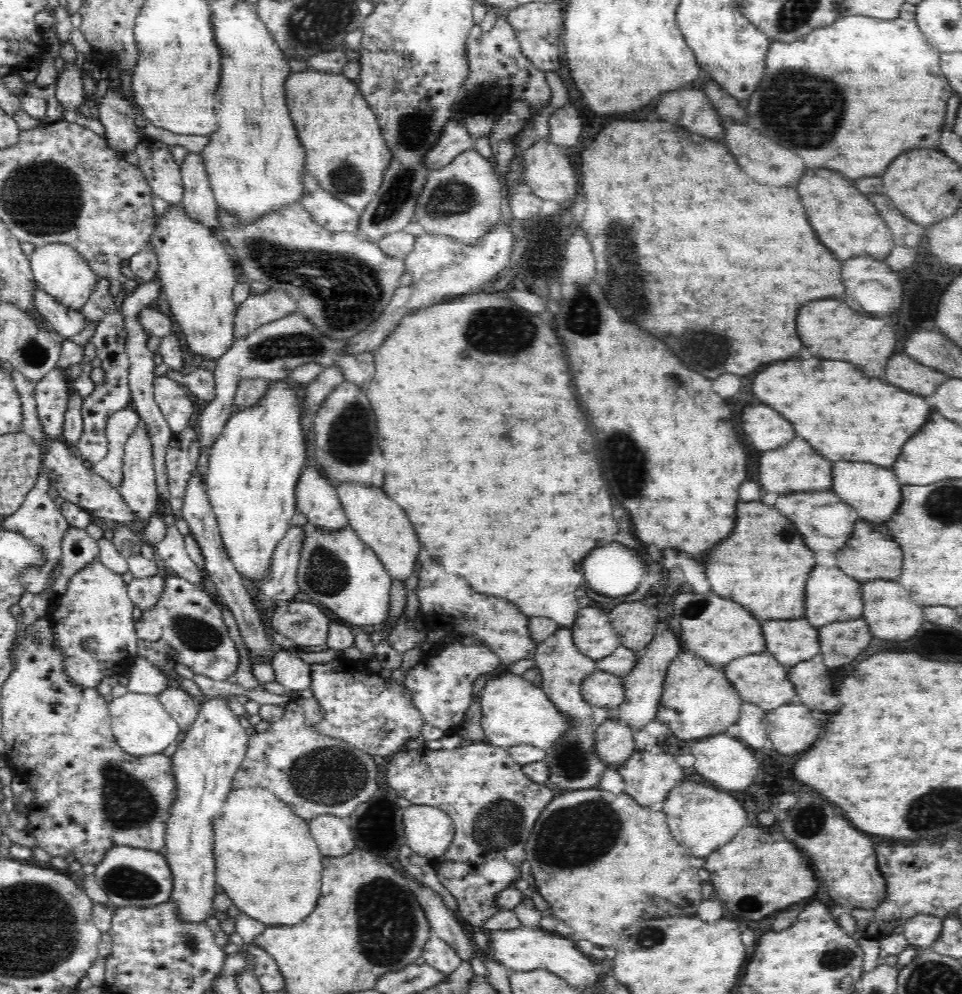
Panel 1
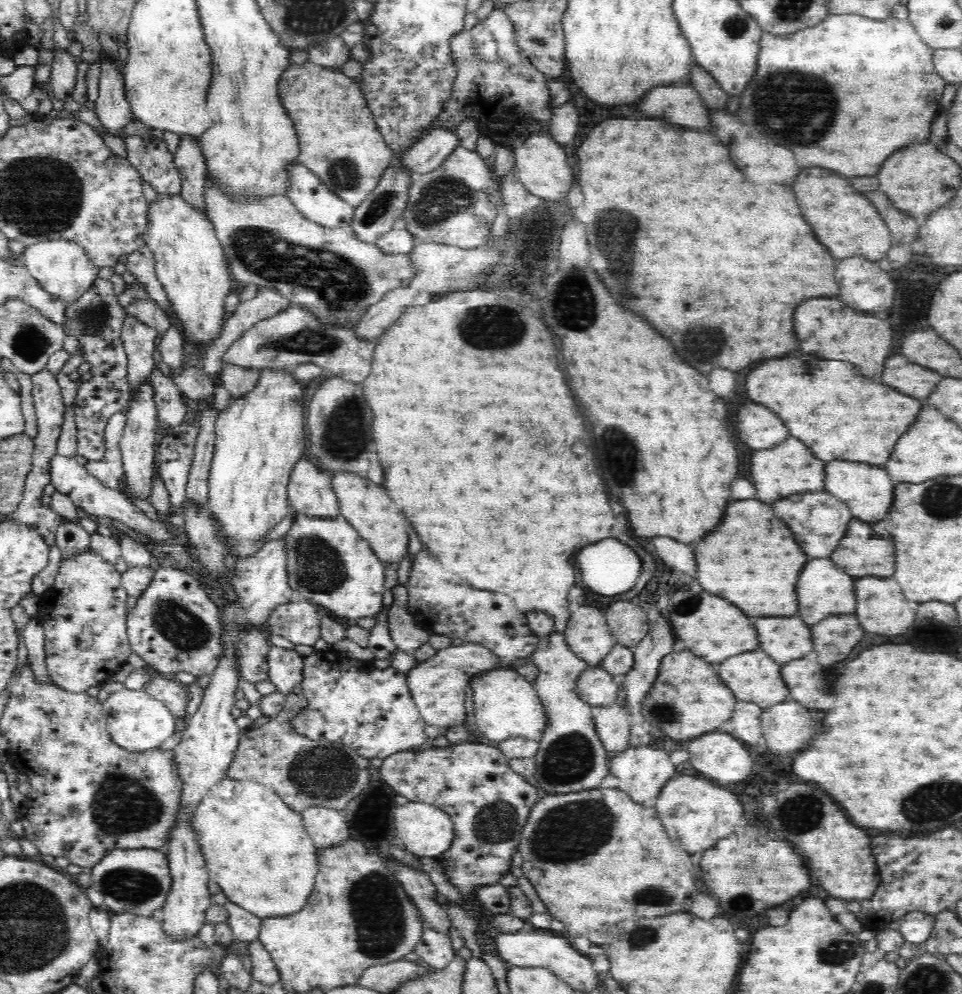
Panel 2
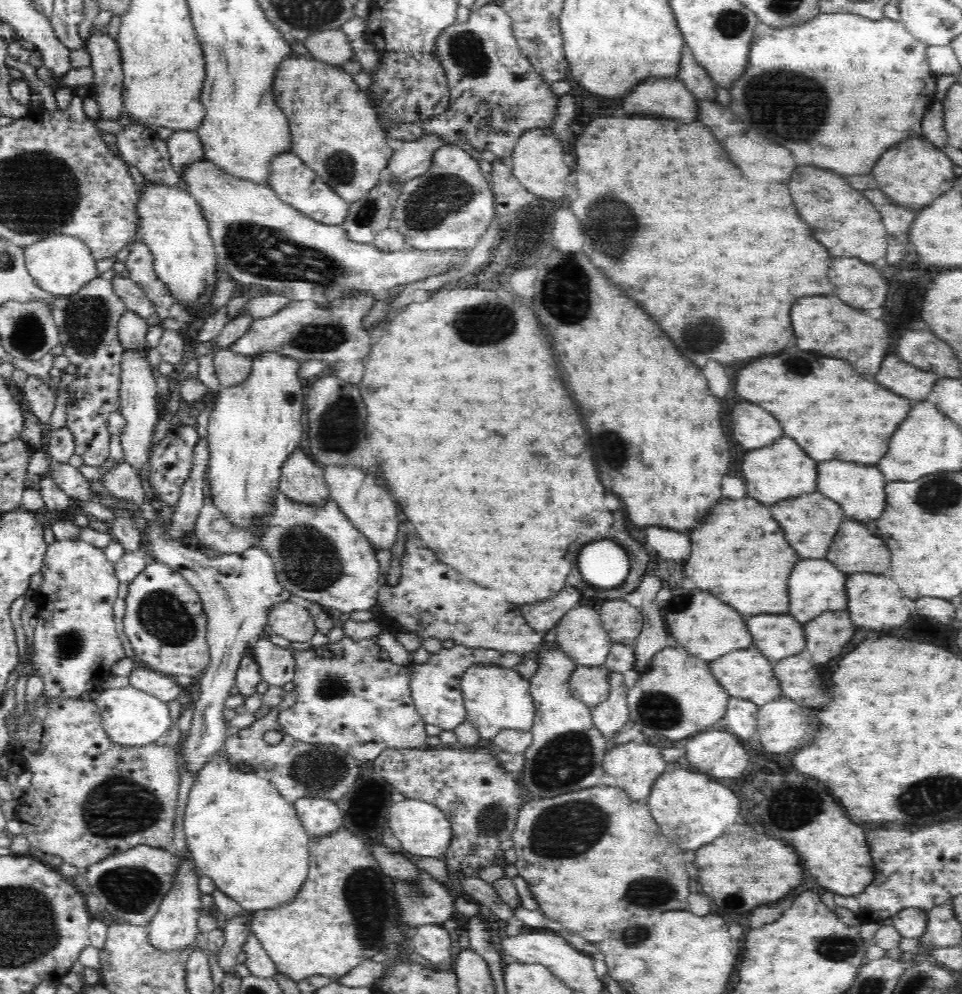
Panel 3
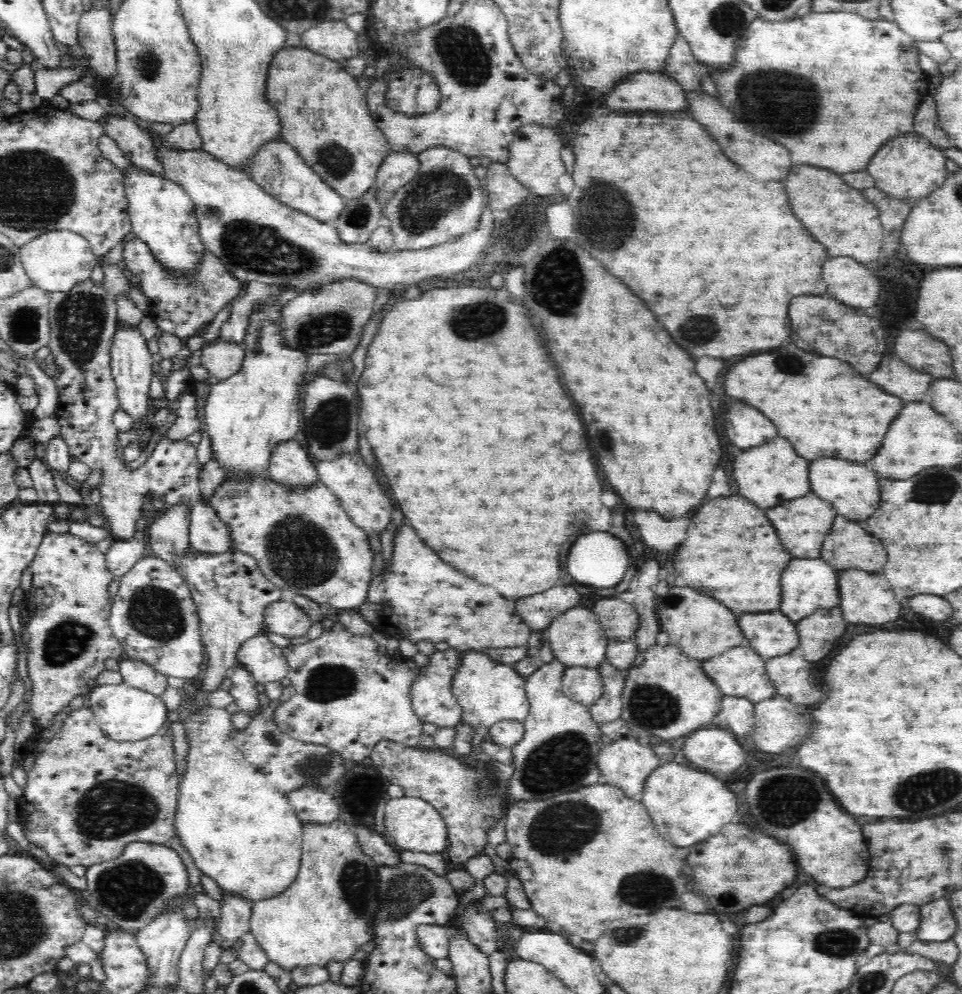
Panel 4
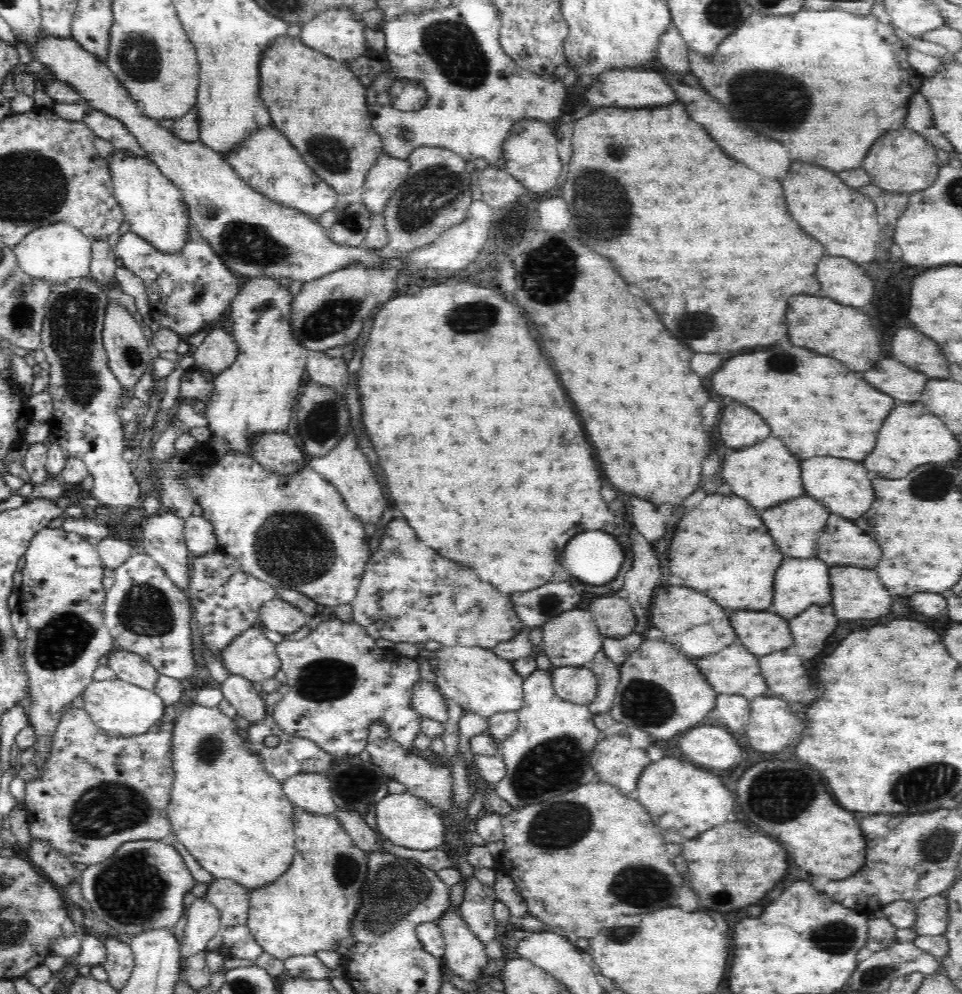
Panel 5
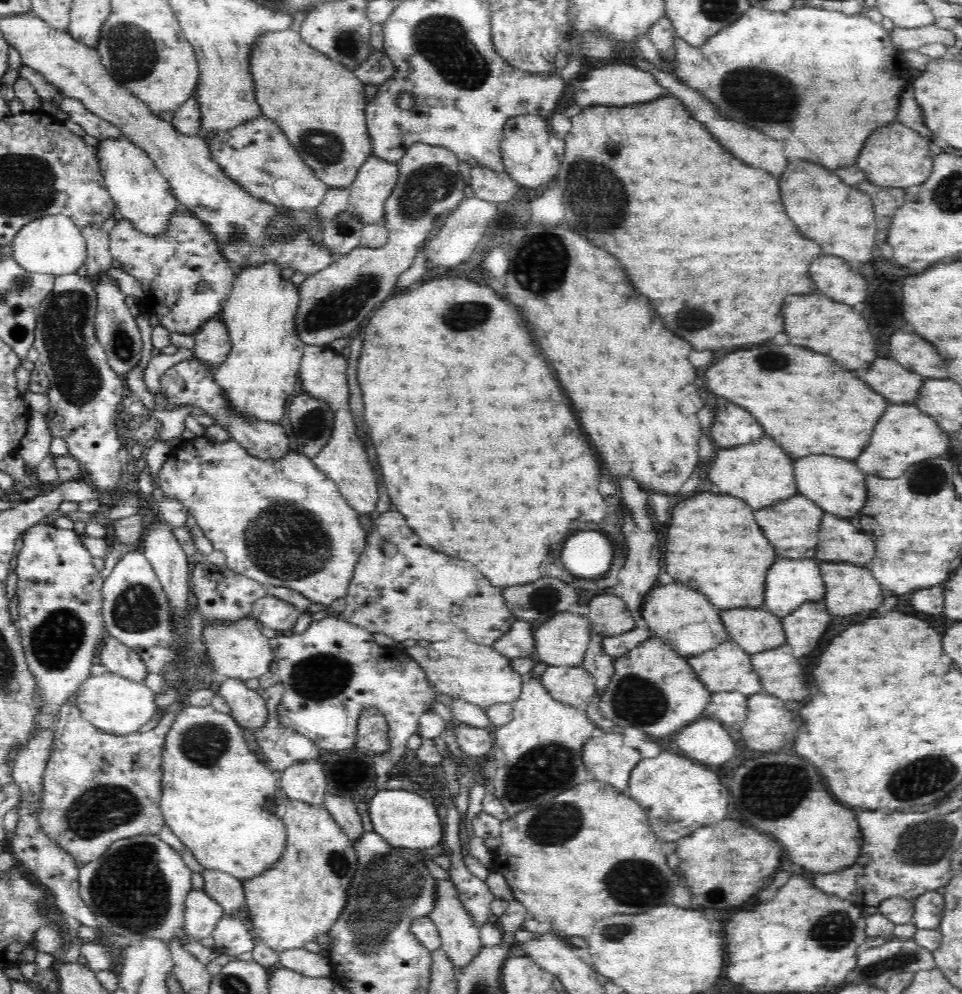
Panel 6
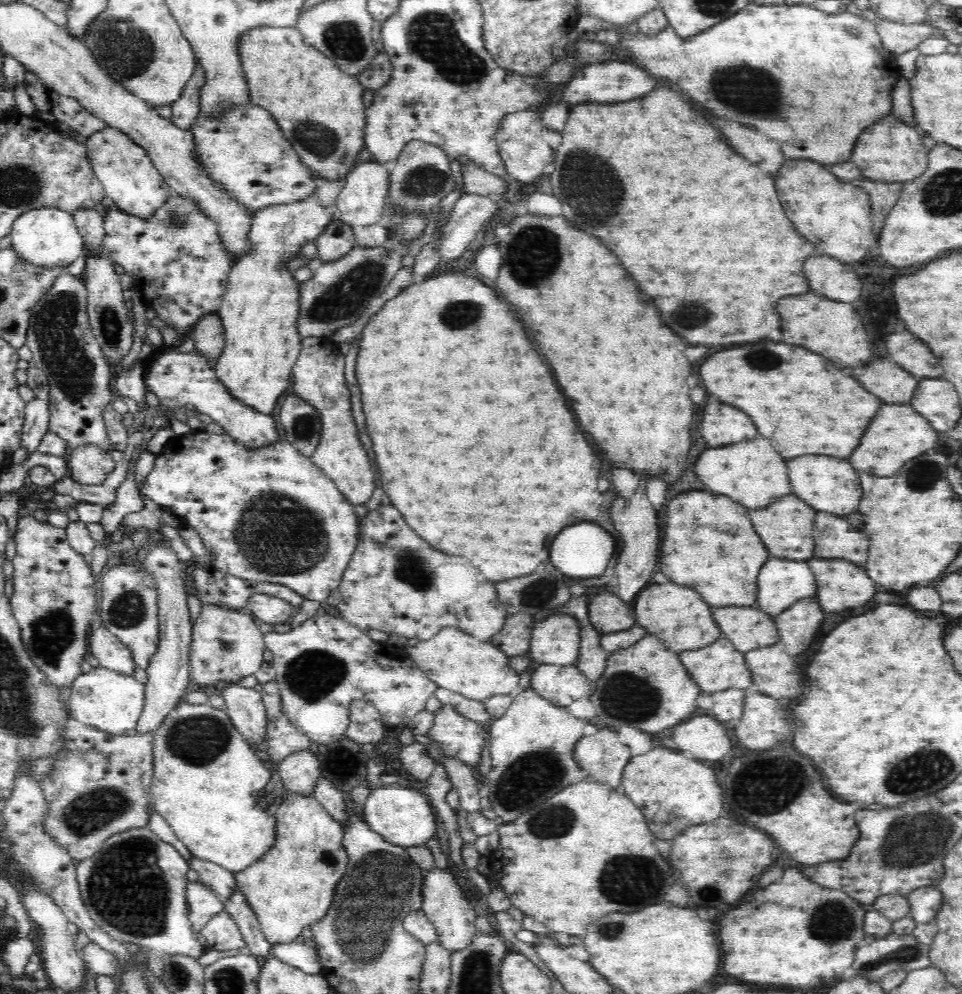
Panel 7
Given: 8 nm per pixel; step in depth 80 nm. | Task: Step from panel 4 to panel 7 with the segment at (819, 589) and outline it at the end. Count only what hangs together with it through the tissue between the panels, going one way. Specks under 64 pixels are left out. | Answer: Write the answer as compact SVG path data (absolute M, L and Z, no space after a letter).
M768 556L756 576L754 606L774 616L799 598L815 596L815 580L805 561Z

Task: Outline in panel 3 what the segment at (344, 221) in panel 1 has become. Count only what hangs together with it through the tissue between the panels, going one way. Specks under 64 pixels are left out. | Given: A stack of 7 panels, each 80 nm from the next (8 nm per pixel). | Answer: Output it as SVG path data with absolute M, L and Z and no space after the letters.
M292 150L280 151L271 156L267 166L267 188L292 208L299 210L314 220L331 224L341 224L348 214L349 203L334 192L304 161Z

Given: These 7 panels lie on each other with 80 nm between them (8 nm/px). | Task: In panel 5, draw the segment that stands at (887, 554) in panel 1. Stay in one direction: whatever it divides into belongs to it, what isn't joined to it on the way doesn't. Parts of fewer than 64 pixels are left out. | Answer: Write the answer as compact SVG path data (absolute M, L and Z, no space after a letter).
M830 514L824 532L818 538L817 557L828 567L852 565L866 569L874 568L874 562L880 558L880 550L872 536L858 530L854 522Z

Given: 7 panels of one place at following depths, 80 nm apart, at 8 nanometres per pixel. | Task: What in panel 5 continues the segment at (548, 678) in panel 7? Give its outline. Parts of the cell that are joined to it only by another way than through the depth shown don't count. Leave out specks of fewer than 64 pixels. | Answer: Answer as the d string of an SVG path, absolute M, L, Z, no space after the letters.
M553 667L549 674L555 696L574 705L589 705L597 693L597 680L587 667Z

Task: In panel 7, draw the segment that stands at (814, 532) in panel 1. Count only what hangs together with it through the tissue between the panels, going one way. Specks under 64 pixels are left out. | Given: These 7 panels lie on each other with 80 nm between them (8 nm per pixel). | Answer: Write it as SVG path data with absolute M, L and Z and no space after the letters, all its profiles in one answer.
M792 494L778 498L774 504L762 510L748 510L748 516L768 554L792 561L805 561L812 557L814 540L810 536L810 522L814 520L814 510L810 510L810 506L804 506L804 502L798 502L798 498L794 498Z

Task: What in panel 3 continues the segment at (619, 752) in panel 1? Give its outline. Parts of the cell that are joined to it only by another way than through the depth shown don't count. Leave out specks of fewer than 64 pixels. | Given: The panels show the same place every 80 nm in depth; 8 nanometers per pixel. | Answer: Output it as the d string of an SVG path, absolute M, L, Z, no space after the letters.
M607 671L609 684L608 698L589 707L594 725L608 739L609 745L613 745L615 734L621 732L629 721L626 702L627 688L624 676L618 671Z

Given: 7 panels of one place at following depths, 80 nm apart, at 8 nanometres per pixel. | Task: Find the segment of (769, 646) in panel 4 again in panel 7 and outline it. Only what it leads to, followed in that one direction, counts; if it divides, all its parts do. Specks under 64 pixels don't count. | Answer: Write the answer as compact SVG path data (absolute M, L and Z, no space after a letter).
M756 606L711 607L711 617L722 636L742 653L779 640L772 615Z

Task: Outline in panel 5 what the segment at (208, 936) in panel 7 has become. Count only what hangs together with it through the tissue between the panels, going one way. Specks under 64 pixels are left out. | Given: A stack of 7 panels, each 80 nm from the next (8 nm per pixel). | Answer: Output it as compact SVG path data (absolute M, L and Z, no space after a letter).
M247 923L222 925L219 935L222 938L222 954L252 961L262 954L263 950L250 932Z

